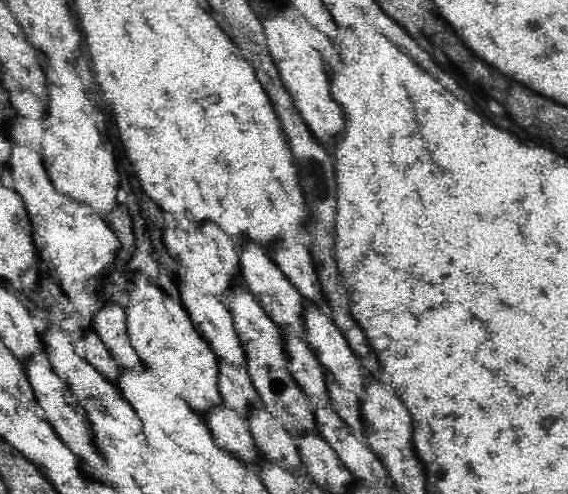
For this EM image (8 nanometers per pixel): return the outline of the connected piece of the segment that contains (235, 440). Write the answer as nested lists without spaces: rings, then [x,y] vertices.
[[[226,404],[216,406],[210,412],[204,412],[204,422],[208,424],[216,444],[222,450],[234,452],[246,462],[254,462],[258,452],[254,446],[254,440],[244,424],[244,416],[240,412],[230,410]]]

